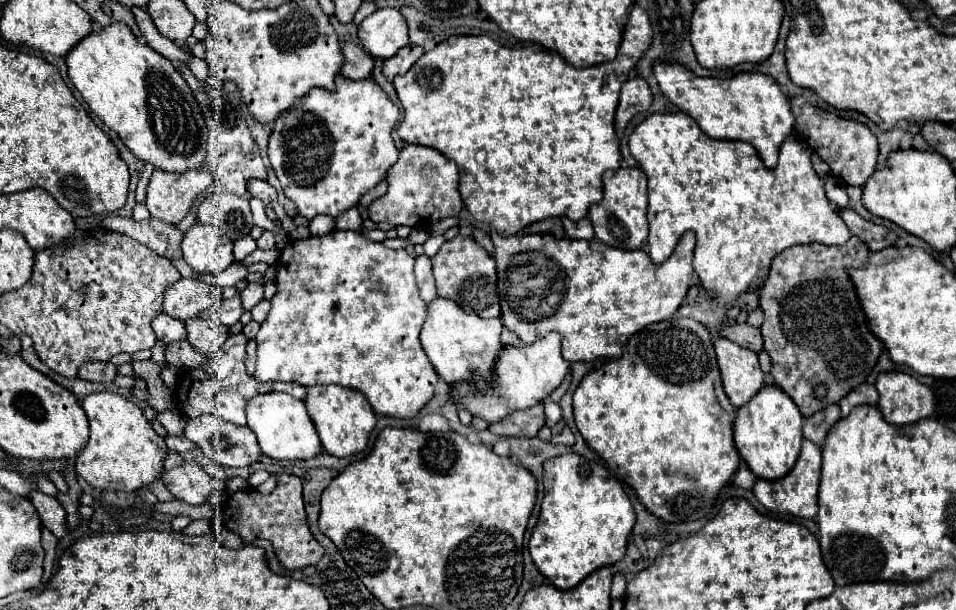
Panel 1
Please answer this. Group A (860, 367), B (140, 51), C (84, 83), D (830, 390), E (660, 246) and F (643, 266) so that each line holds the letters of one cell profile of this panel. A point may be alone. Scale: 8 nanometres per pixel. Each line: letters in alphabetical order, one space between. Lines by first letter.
A D
B C
E
F

